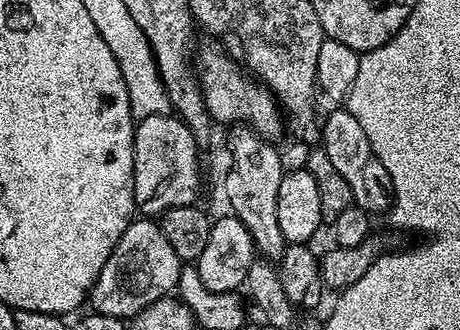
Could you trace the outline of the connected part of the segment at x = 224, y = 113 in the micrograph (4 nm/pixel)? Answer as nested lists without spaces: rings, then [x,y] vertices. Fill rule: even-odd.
[[[201,46],[197,50],[197,73],[199,84],[203,87],[203,99],[212,119],[216,123],[250,126],[268,140],[275,140],[279,133],[284,133],[285,118],[275,95],[262,82],[253,80],[252,75],[236,59],[235,63],[221,47]]]

